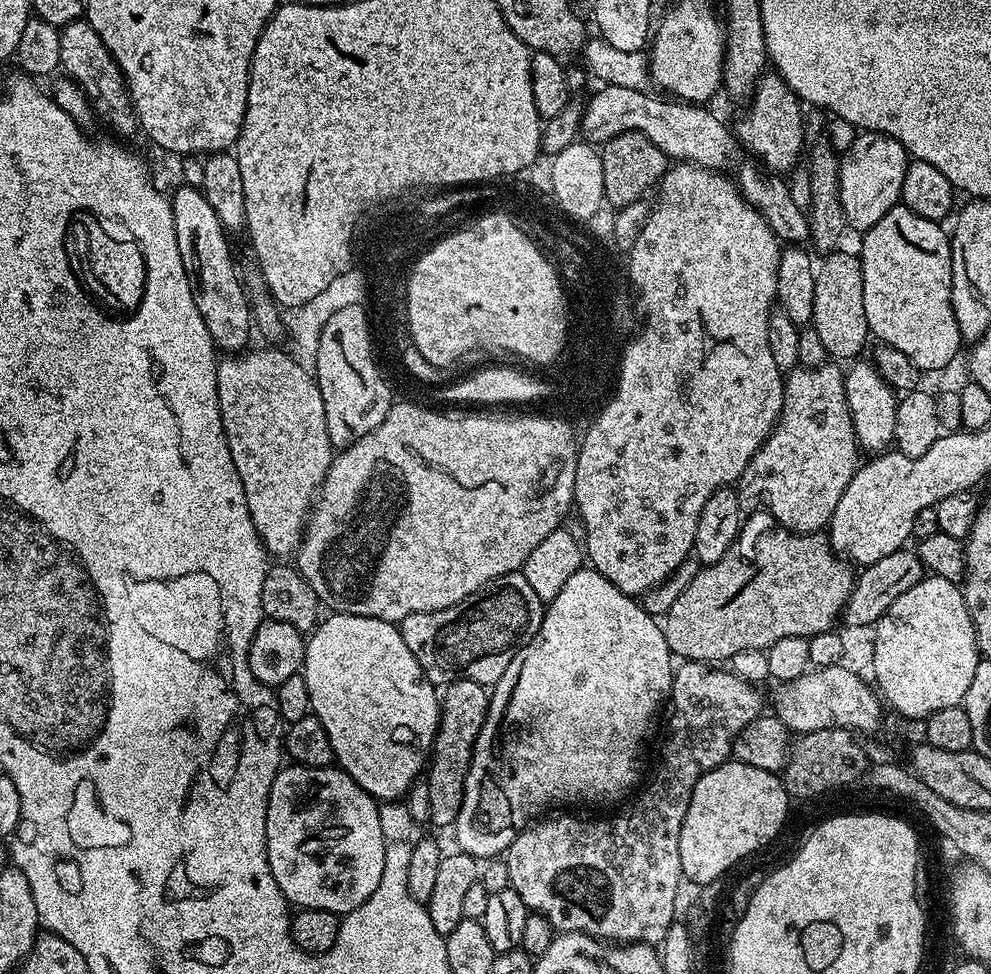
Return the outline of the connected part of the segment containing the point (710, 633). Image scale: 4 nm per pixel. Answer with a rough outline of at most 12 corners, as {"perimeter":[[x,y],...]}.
{"perimeter":[[782,527],[701,567],[673,657],[728,662],[837,627],[853,565]]}

